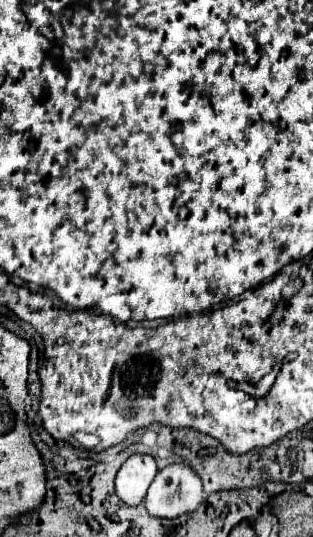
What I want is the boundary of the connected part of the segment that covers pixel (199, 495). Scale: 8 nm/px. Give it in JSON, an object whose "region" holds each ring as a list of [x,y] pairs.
{"region":[[[168,465],[158,471],[146,495],[146,509],[158,519],[176,519],[192,513],[204,501],[200,477],[186,465]]]}

